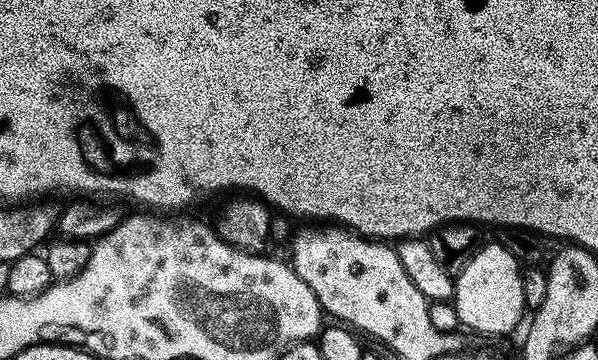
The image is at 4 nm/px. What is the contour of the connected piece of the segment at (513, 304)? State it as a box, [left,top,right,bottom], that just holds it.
[453,242,525,336]

